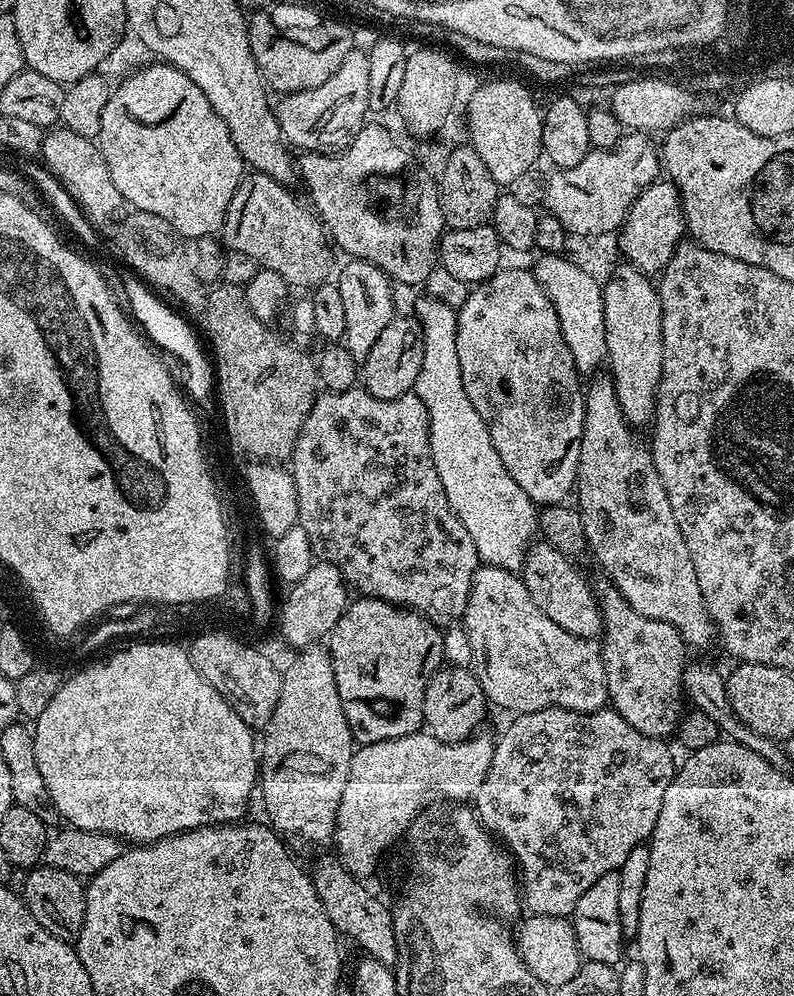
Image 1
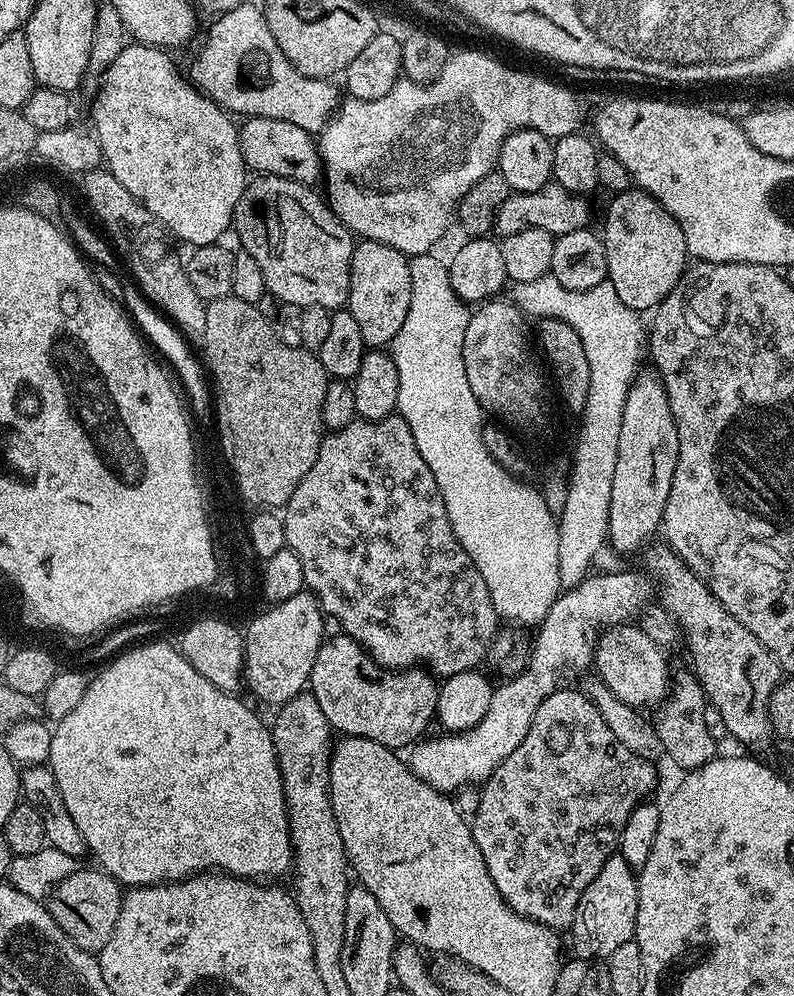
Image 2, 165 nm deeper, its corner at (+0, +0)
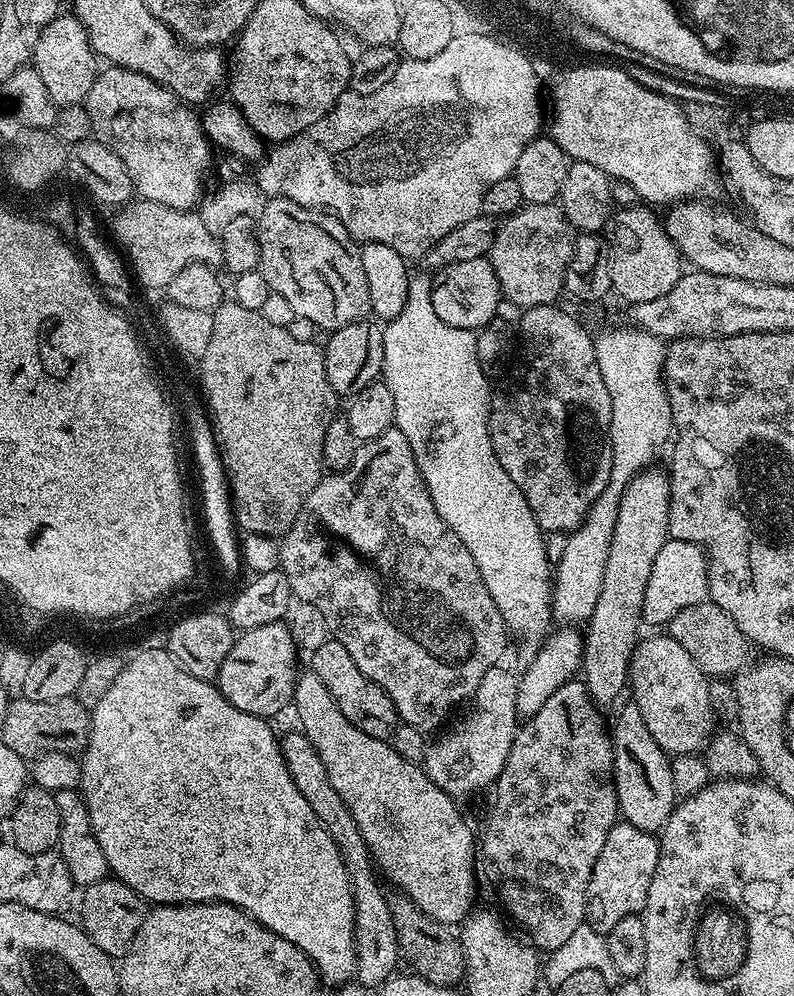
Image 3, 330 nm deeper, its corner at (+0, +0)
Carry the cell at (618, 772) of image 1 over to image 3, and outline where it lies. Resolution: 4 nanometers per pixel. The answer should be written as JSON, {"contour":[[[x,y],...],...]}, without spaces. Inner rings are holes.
{"contour":[[[573,678],[546,698],[546,706],[538,714],[527,717],[528,725],[517,731],[506,766],[496,779],[496,805],[478,848],[483,875],[485,872],[496,887],[505,910],[528,931],[527,939],[544,954],[558,950],[586,923],[590,874],[606,834],[618,823],[616,789],[610,783],[612,737],[600,712],[583,679]]]}

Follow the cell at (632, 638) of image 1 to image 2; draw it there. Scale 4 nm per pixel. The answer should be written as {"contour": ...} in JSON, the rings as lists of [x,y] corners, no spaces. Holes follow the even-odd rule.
{"contour":[[[691,671],[684,672],[673,679],[670,691],[659,705],[660,713],[654,716],[658,738],[664,747],[663,755],[669,757],[683,770],[691,770],[706,762],[715,760],[718,755],[718,742],[706,730],[706,710],[710,707],[708,695],[700,685],[700,680]]]}

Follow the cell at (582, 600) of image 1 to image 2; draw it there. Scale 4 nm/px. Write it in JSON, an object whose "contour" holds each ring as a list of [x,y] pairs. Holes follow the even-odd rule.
{"contour":[[[632,622],[605,627],[596,641],[594,672],[604,685],[622,702],[639,710],[659,705],[670,691],[668,660],[665,649],[659,648]]]}

